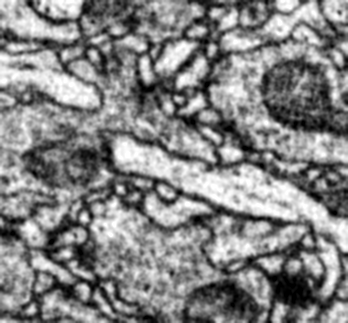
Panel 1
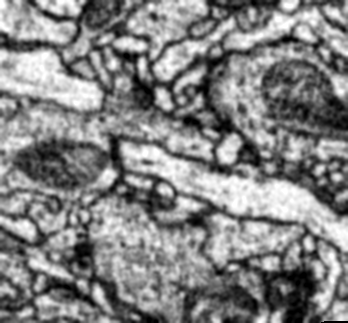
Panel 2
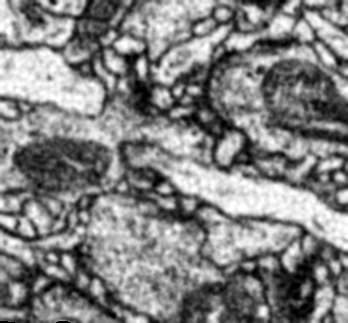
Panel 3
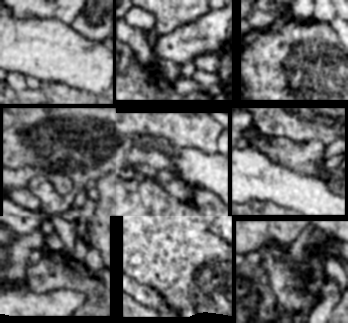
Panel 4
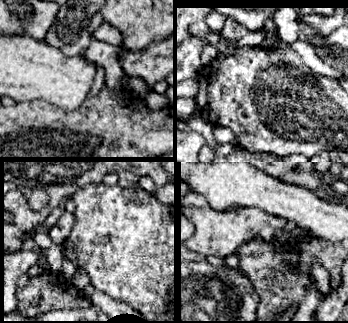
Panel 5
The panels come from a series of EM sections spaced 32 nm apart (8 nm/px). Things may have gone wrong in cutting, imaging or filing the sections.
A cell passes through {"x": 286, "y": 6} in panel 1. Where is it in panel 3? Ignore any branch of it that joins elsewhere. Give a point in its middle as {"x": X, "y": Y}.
{"x": 292, "y": 6}

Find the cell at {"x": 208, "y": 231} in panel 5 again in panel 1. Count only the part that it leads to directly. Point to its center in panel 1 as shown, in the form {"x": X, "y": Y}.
{"x": 235, "y": 238}

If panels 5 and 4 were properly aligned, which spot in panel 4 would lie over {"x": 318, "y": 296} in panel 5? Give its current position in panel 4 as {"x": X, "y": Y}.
{"x": 336, "y": 297}

